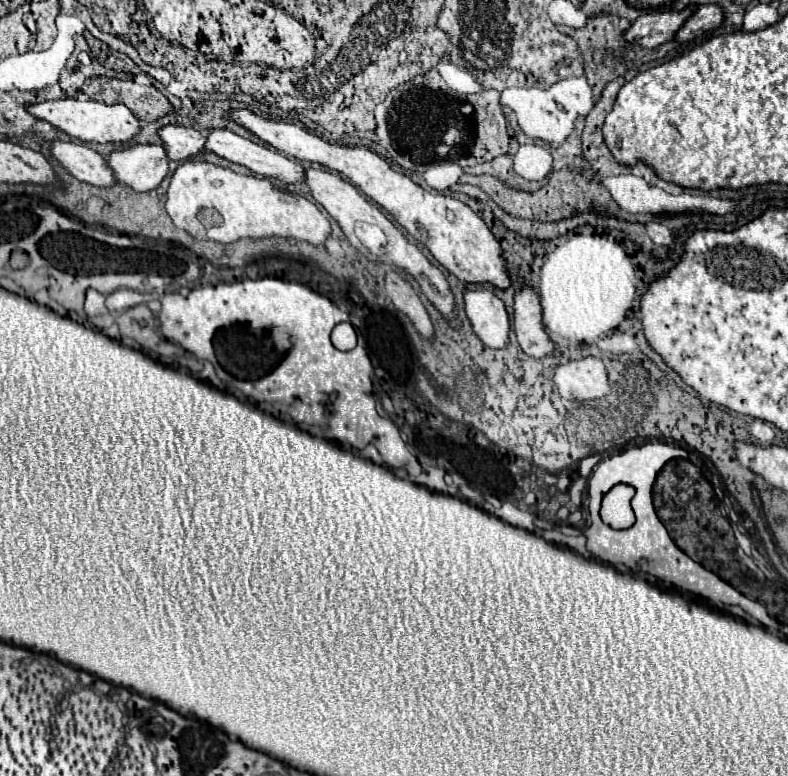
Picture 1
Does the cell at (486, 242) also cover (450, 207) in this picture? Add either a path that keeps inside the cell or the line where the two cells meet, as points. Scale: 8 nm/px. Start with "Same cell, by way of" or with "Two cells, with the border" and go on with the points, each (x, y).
Same cell, by way of (473, 221)

